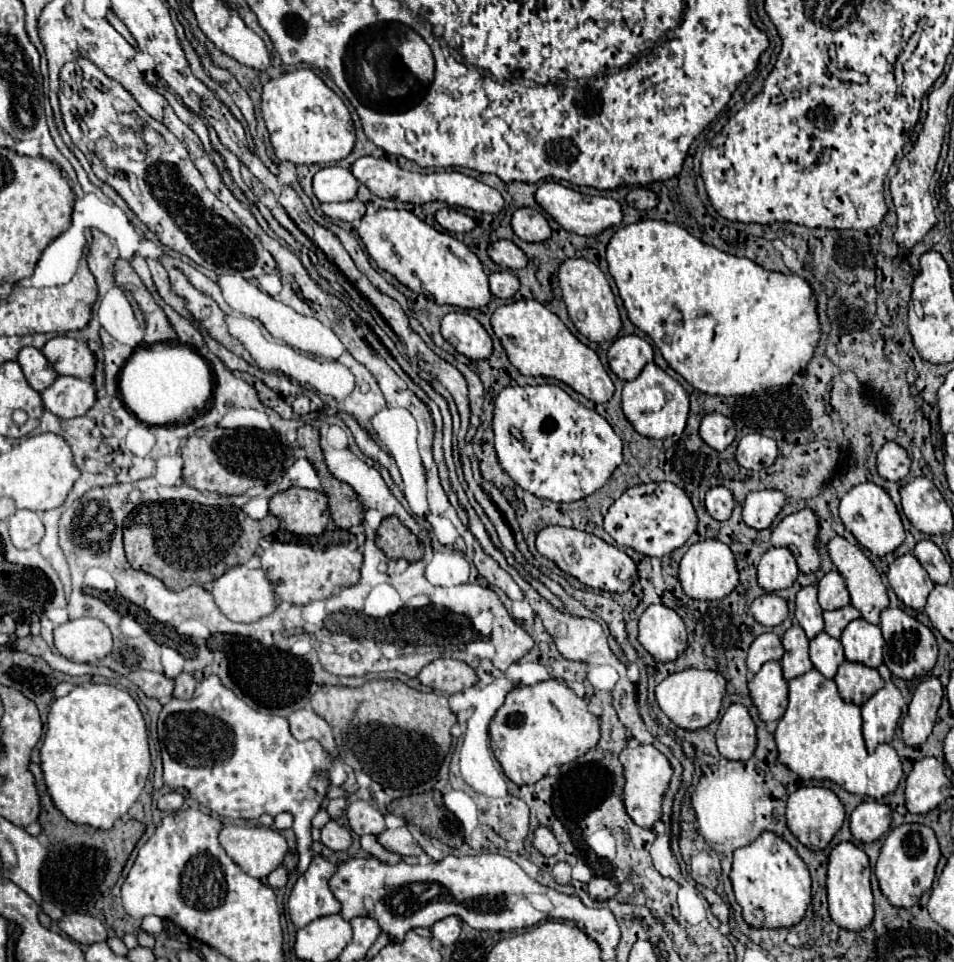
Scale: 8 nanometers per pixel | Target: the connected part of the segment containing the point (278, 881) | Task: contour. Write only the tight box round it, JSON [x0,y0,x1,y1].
[267,865,288,888]

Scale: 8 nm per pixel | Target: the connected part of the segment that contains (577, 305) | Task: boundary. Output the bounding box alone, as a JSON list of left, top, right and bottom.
[557,258,621,342]

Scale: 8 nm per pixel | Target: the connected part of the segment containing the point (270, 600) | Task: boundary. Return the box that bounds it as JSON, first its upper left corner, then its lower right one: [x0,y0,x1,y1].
[211,555,279,622]

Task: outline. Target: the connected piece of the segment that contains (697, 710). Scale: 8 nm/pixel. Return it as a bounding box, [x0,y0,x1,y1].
[655,670,727,730]

